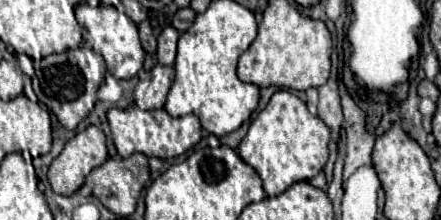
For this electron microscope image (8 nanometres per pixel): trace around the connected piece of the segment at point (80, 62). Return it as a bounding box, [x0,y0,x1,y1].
[35,47,107,131]

